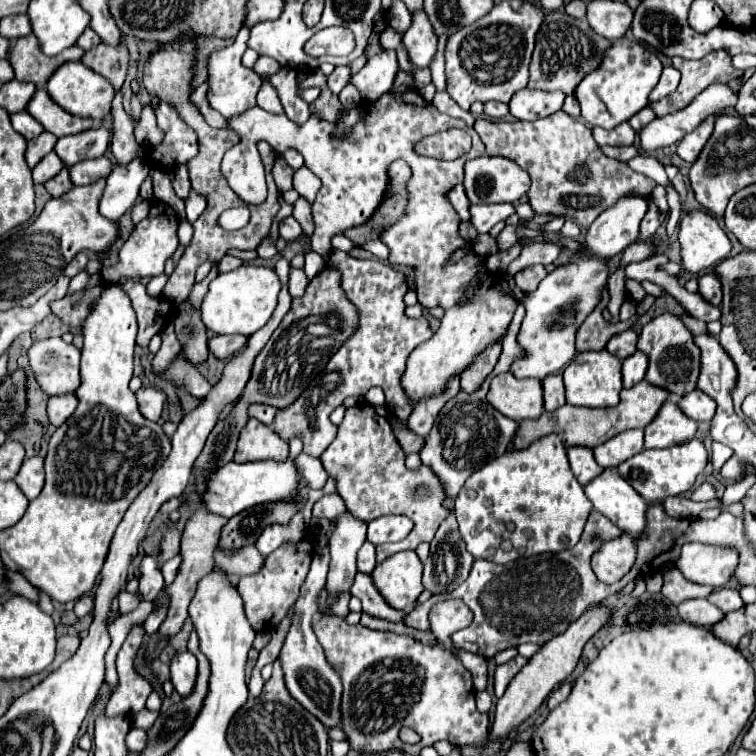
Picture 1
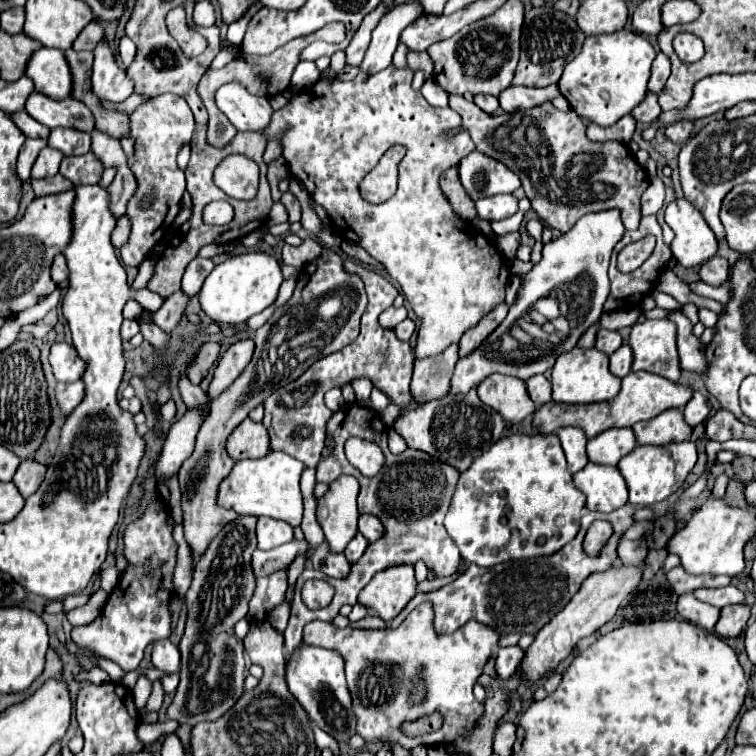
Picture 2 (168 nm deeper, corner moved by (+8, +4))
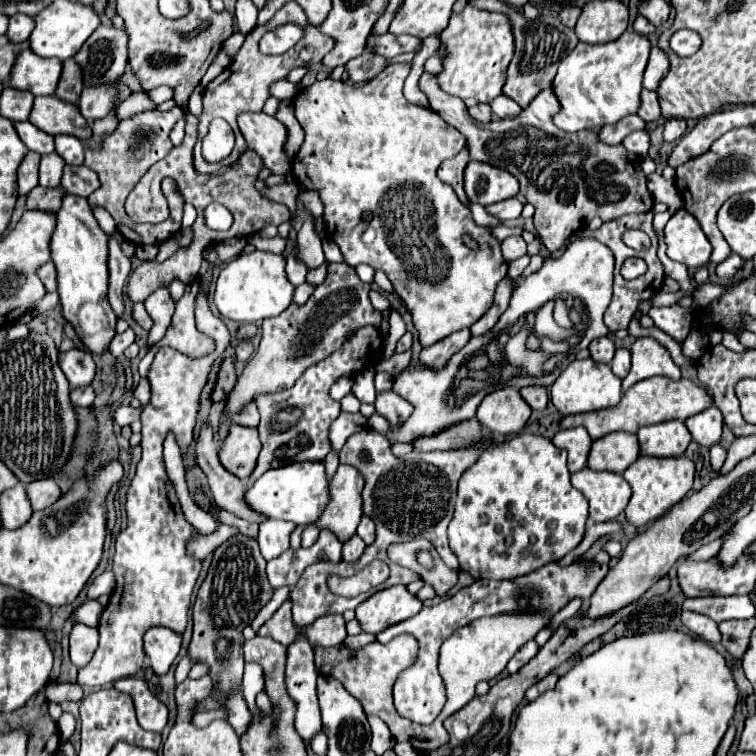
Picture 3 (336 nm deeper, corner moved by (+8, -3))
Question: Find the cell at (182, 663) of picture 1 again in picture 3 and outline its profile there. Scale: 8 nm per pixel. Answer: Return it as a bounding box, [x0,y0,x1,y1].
[144,627,182,675]

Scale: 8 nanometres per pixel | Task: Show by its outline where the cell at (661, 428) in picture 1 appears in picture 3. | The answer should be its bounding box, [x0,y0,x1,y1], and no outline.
[636,421,692,457]

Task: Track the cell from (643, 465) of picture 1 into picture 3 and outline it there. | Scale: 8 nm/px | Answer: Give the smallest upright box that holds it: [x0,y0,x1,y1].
[622,455,696,525]

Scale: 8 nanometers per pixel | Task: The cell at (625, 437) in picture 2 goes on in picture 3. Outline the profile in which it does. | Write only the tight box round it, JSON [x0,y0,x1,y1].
[588,433,640,473]

